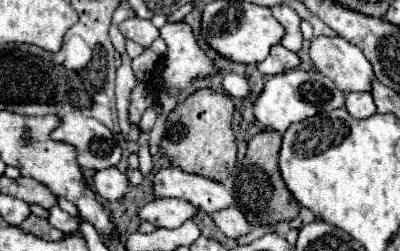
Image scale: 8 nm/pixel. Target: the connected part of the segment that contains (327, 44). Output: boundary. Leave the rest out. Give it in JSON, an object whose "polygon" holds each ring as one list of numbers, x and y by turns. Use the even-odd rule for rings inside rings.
{"polygon":[[317,36,311,40,309,56,317,70,331,78,345,94,369,92,373,68,363,52,339,36]]}

